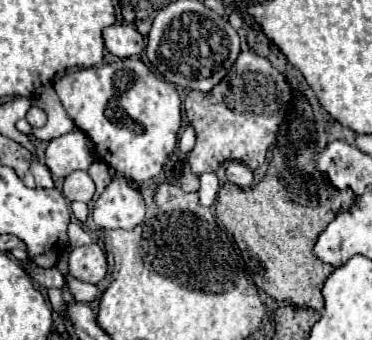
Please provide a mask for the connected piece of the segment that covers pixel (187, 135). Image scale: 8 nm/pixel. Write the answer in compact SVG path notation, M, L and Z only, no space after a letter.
M187 126L185 132L179 138L179 150L183 154L187 154L187 152L193 150L193 146L195 146L195 130L193 130L193 126Z

